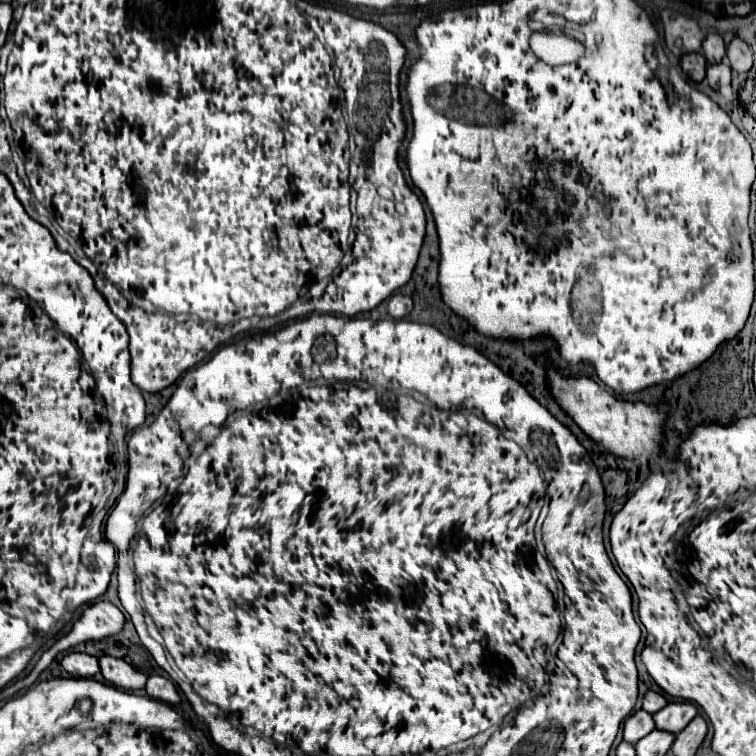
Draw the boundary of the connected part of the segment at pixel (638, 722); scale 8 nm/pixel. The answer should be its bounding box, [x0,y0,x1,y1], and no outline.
[623,709,655,743]

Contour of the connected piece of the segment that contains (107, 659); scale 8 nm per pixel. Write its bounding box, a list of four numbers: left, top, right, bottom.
[99,655,147,691]

